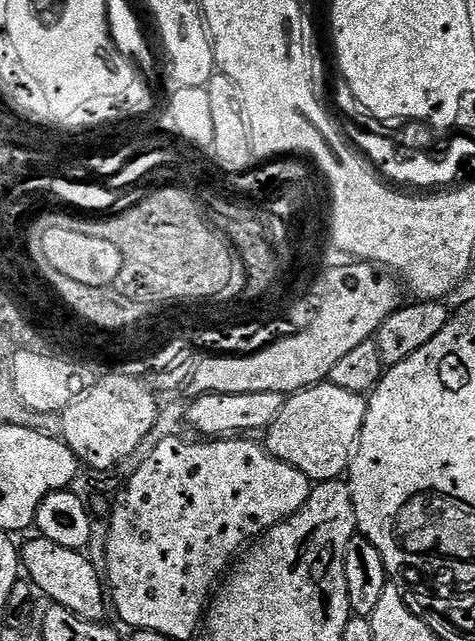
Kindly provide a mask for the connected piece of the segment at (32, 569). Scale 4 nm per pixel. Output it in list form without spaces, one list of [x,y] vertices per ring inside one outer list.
[[[41,536],[34,538],[20,552],[23,569],[33,585],[43,595],[45,593],[52,604],[60,604],[92,623],[103,621],[108,611],[108,596],[102,574],[93,566],[91,559],[75,548],[59,546]]]

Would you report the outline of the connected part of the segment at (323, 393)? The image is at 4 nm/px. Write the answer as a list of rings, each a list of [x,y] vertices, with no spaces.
[[[331,382],[291,393],[284,401],[282,414],[266,429],[268,453],[294,470],[302,470],[310,481],[339,480],[348,471],[367,409],[368,401],[361,393],[342,390]]]

